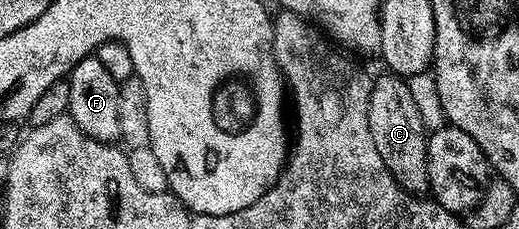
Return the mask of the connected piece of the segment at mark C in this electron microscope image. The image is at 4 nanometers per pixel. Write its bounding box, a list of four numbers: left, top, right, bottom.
[369,72,429,195]

